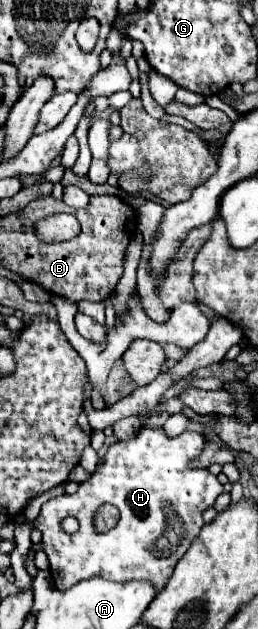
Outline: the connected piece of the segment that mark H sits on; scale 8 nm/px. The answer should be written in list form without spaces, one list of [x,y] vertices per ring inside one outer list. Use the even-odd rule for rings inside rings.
[[[141,429],[137,437],[131,441],[117,441],[113,443],[103,461],[99,459],[93,477],[79,485],[75,495],[59,495],[43,503],[41,513],[33,525],[43,533],[43,551],[51,563],[51,575],[57,589],[69,589],[81,579],[89,579],[101,575],[109,581],[133,581],[133,579],[149,579],[161,591],[169,577],[175,571],[177,561],[185,555],[193,539],[199,535],[201,527],[205,525],[203,513],[213,507],[215,499],[223,493],[223,485],[211,475],[207,469],[189,469],[189,461],[193,461],[205,445],[205,439],[199,433],[181,433],[179,437],[167,437],[163,429]],[[111,503],[121,511],[119,523],[109,529],[107,533],[97,533],[93,525],[95,511]],[[63,517],[75,517],[79,521],[79,531],[65,533],[61,529]]]

